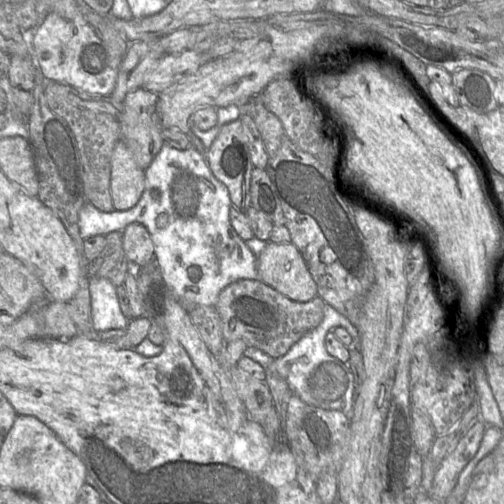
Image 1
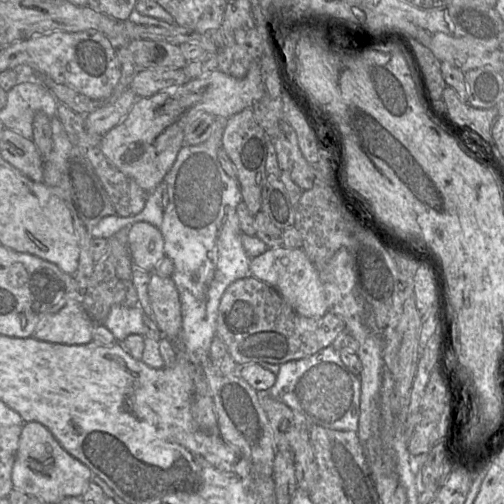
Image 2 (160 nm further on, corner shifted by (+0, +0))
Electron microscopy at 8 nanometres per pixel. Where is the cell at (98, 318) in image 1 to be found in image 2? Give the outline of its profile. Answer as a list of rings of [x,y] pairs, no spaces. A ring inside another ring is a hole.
[[[113,305],[103,325],[111,331],[116,342],[121,343],[130,334],[145,337],[144,315],[139,305],[136,307]]]

